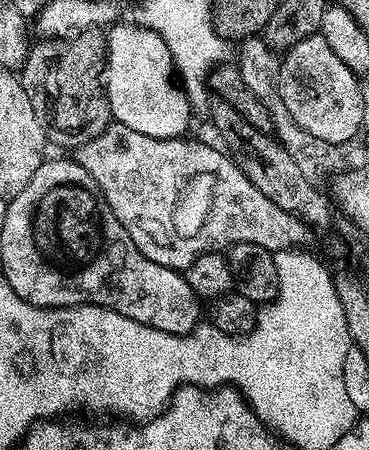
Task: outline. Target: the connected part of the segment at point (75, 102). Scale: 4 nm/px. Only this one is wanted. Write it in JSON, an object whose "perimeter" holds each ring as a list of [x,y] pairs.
{"perimeter":[[[100,29],[84,30],[82,34],[74,34],[71,38],[47,38],[30,45],[29,55],[24,66],[20,67],[19,77],[27,97],[31,99],[31,108],[41,117],[41,125],[45,128],[48,141],[57,146],[76,148],[95,140],[111,125],[109,101],[105,95],[105,56],[107,38]]]}

